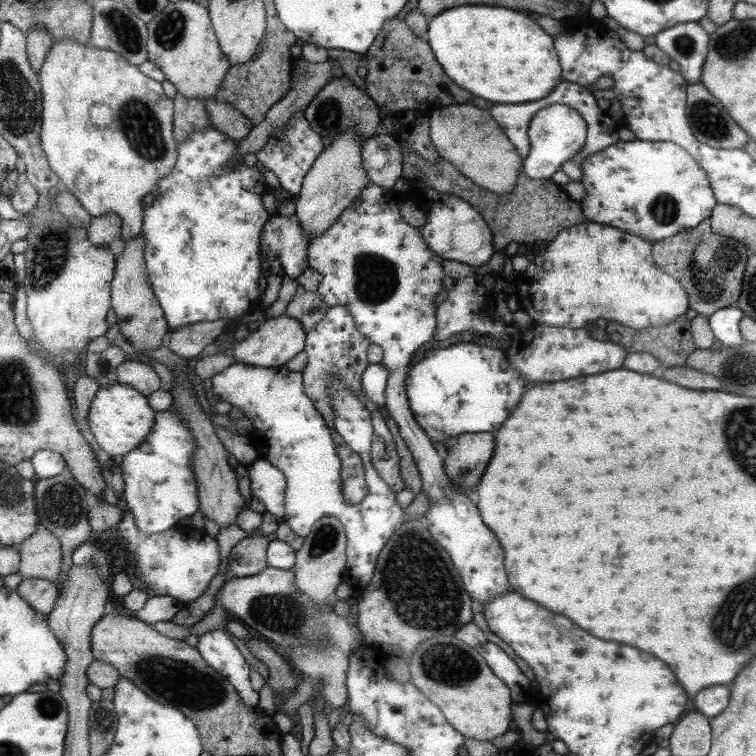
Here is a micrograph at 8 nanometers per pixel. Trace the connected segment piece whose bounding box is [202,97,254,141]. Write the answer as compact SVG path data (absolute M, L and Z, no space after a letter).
M215 97L202 101L206 104L212 127L236 141L241 141L250 134L254 125L230 103L218 101Z

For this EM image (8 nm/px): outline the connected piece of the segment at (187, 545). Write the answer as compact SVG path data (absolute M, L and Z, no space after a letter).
M126 513L117 524L116 531L122 545L134 557L135 574L139 582L145 582L147 591L158 596L172 596L188 606L208 590L208 584L218 573L218 545L214 537L192 538L184 536L176 527L148 535L133 522L132 513Z

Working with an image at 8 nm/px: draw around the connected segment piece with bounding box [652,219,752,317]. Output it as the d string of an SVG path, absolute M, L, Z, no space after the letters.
M708 219L699 227L684 229L678 235L654 242L652 246L656 265L664 272L676 270L680 280L684 276L684 284L690 284L688 292L692 292L692 296L700 296L692 298L692 302L688 299L690 309L707 317L720 308L726 308L727 305L736 306L739 302L739 297L743 295L744 272L751 255L752 251L744 243L732 237L718 235L712 230Z

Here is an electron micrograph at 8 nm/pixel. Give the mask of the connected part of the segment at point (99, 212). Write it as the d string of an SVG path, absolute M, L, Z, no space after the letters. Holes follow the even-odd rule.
M62 39L62 41L54 42L52 49L46 55L46 62L42 65L42 69L40 69L40 74L38 75L43 96L41 143L51 170L59 177L60 183L78 198L82 207L88 211L91 217L103 216L109 212L118 214L123 220L121 239L128 242L128 240L134 240L140 237L143 232L144 209L141 205L142 199L155 190L155 186L159 184L162 178L171 174L171 169L175 168L179 156L179 152L176 152L175 136L172 136L172 128L175 128L175 126L172 126L172 114L175 114L175 104L172 104L172 100L166 100L166 94L162 90L162 83L158 84L157 80L152 80L152 77L144 75L144 72L140 71L137 65L133 65L120 55L120 53L114 52L112 49L96 48L95 46L90 46L90 44L80 44L76 39ZM94 104L106 104L108 108L112 109L114 121L110 126L107 125L106 128L100 128L94 125L92 120L89 119L88 114L90 114L90 108Z

